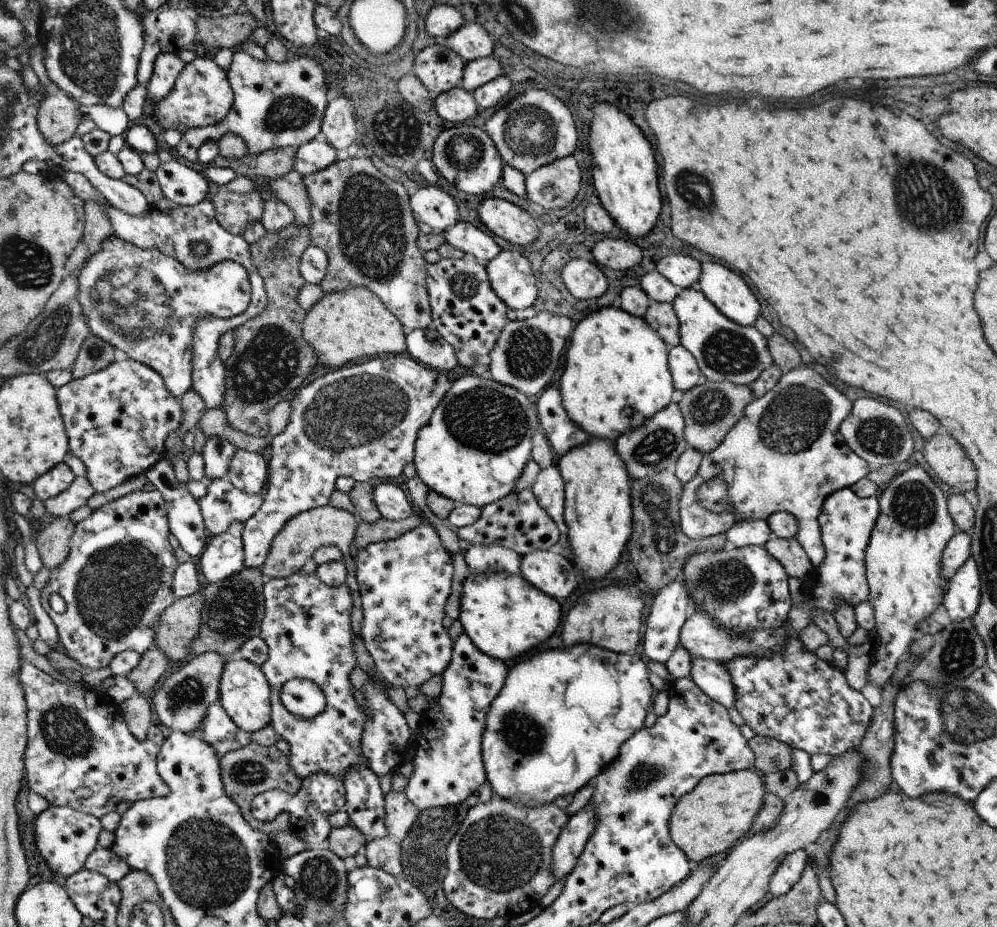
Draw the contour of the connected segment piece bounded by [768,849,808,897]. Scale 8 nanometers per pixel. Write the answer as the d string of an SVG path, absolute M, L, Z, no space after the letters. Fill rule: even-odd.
M800 849L788 854L784 862L780 862L780 866L776 868L774 876L770 878L768 892L772 892L774 897L786 894L802 878L807 863L808 857L805 850Z

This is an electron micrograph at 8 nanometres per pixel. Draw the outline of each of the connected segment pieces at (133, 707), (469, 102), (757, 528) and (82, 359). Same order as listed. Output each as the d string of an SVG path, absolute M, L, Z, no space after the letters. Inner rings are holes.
M136 693L132 698L124 700L119 706L131 735L136 740L146 740L148 729L155 721L150 699Z
M462 86L435 97L433 109L442 120L448 120L452 124L466 122L466 120L474 118L480 112L480 108L474 100L473 92L468 92Z
M746 518L742 522L736 522L734 526L730 526L724 532L728 546L743 547L743 546L763 546L770 540L774 534L770 530L767 521Z
M90 335L80 347L78 358L75 358L74 368L71 370L74 379L86 377L88 374L104 370L114 362L114 346Z

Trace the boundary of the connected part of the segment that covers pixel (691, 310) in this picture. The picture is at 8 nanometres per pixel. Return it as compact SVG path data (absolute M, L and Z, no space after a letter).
M696 286L681 289L673 300L680 324L680 345L696 358L696 362L708 381L732 382L736 386L749 386L761 372L772 366L767 338L752 326L740 326L728 320Z

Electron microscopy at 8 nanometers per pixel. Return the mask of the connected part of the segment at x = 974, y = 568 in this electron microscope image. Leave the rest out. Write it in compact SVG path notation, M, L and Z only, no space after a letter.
M968 558L952 576L944 596L944 606L951 622L972 618L980 606L980 574L976 561Z

